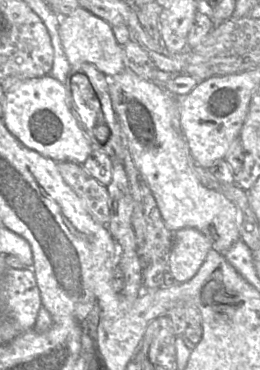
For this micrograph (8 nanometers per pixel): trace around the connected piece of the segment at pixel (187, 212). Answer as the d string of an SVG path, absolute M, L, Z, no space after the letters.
M130 69L109 78L109 95L112 107L126 138L126 146L133 163L150 188L165 226L172 232L192 227L203 233L213 250L224 253L239 238L238 212L235 205L222 193L205 187L189 165L187 143L180 129L179 100L153 81L145 80Z

